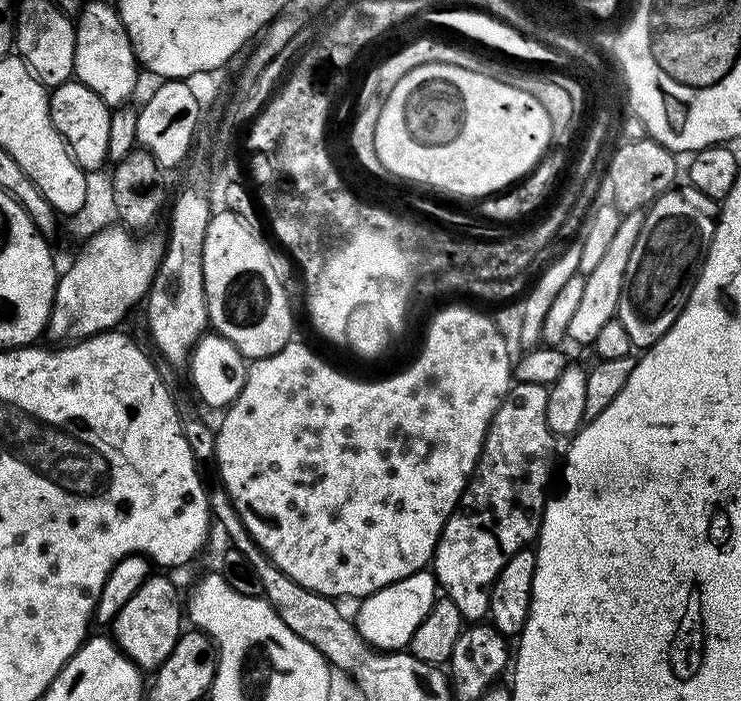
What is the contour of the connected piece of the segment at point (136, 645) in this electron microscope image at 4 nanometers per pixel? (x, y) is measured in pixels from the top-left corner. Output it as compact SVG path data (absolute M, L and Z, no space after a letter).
M152 574L146 582L142 582L142 586L138 586L130 602L118 610L110 625L110 636L137 668L155 670L163 664L178 642L182 631L180 616L182 620L182 596L180 600L175 586L166 577Z

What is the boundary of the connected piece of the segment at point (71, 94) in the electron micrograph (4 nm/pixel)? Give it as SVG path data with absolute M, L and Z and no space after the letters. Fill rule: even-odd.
M79 82L60 84L49 95L48 109L52 125L64 139L65 146L68 147L79 168L91 170L91 168L100 168L106 164L114 112L98 94L94 94L85 84Z

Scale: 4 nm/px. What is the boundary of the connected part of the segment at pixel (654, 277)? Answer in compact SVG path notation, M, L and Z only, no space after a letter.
M676 191L663 192L644 212L644 225L638 234L638 242L634 242L630 262L626 262L626 274L622 282L622 294L618 298L615 319L622 322L626 334L630 334L632 347L636 350L653 348L670 330L670 326L674 326L674 322L688 305L688 296L696 285L702 257L712 242L712 231L716 228L718 212L713 201L707 200L700 192Z

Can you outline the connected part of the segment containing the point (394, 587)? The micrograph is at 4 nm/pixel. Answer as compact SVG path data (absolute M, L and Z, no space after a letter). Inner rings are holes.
M431 571L415 572L359 601L354 625L368 646L376 650L404 650L411 645L418 626L438 599L436 577Z

